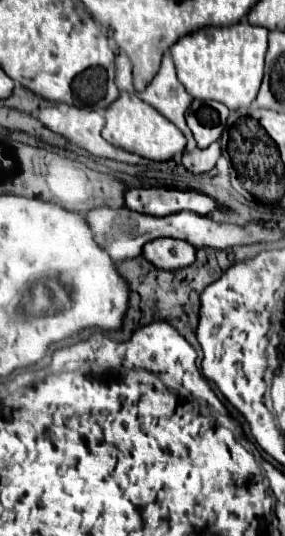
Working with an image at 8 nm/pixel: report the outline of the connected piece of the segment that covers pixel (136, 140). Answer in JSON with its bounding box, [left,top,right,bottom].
[103,91,185,161]

